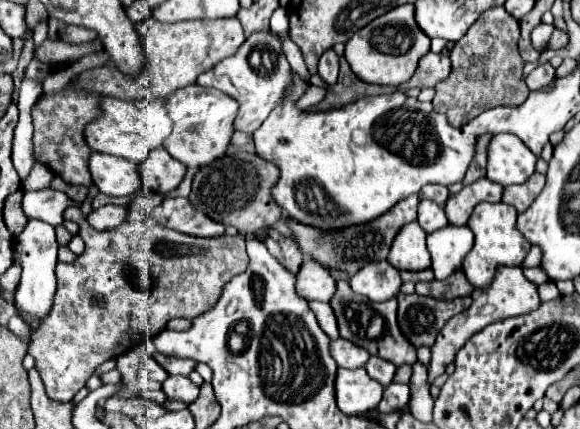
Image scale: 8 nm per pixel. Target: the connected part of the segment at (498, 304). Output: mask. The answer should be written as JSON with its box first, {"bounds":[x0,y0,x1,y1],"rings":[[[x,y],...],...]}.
{"bounds":[429,266,541,382],"rings":[[[501,266],[499,270],[495,270],[493,282],[491,282],[489,286],[485,286],[485,288],[473,288],[471,298],[473,298],[473,304],[467,308],[467,312],[461,312],[461,314],[457,314],[457,316],[453,316],[453,318],[443,326],[443,330],[439,332],[437,342],[435,342],[433,348],[431,348],[433,360],[431,360],[431,366],[429,366],[429,382],[433,382],[439,374],[445,372],[445,366],[455,360],[457,350],[459,350],[475,332],[479,332],[481,328],[485,328],[485,326],[491,324],[491,322],[499,322],[499,320],[505,320],[505,318],[513,318],[513,316],[521,316],[521,314],[533,312],[533,310],[539,308],[539,304],[541,304],[539,294],[537,294],[537,286],[531,284],[531,282],[523,276],[523,270],[521,270],[521,268],[511,268],[511,266]]]}

